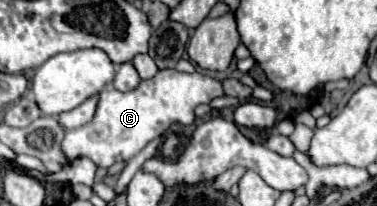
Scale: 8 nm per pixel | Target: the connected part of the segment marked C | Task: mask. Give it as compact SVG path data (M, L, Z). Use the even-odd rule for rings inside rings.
M176 69L158 71L152 79L142 81L134 91L122 93L114 87L106 87L100 93L94 119L84 127L66 131L62 151L68 159L88 157L98 167L110 167L116 161L128 161L150 141L164 135L174 123L192 125L194 109L200 103L210 103L210 99L220 95L224 95L224 91L218 79L204 73L180 73Z

